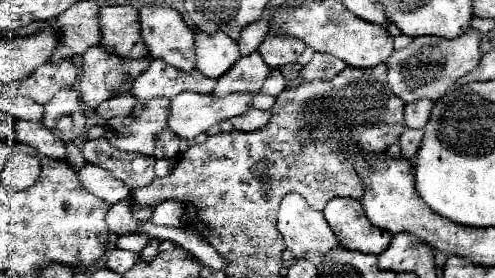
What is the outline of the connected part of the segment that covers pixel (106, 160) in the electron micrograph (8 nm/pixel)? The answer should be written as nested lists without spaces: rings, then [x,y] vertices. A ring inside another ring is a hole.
[[[106,138],[86,140],[84,160],[88,164],[106,168],[116,180],[122,180],[130,190],[142,188],[156,178],[154,174],[154,156],[142,156],[134,152],[118,152],[110,146]]]

